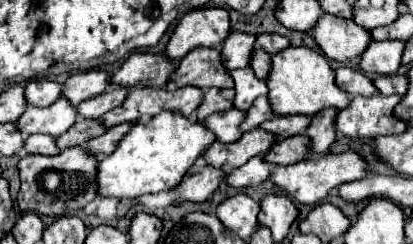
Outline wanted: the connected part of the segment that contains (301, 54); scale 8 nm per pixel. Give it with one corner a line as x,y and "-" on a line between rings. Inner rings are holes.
299,46
299,48
285,48
277,52
271,58
271,70
269,76
265,78
265,84
269,88
269,106
275,114
287,116
287,114
305,114
305,116
315,116
321,108
345,108
349,104
349,94
337,88
335,84
335,72
327,64
325,56
319,52

